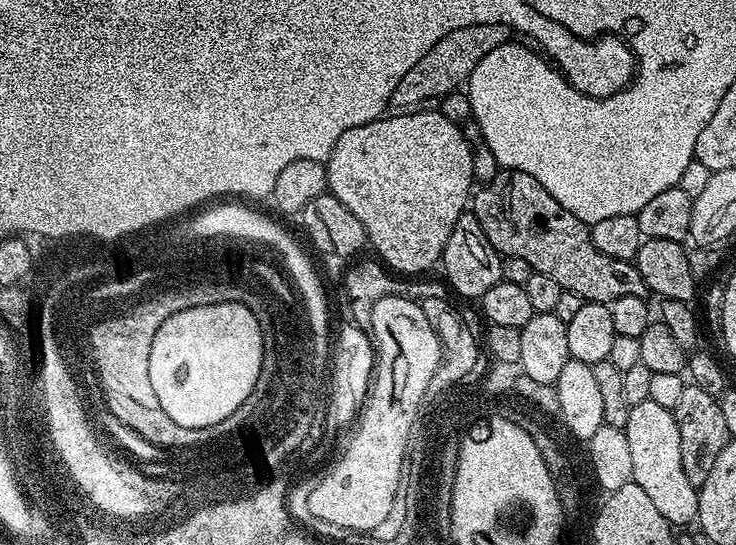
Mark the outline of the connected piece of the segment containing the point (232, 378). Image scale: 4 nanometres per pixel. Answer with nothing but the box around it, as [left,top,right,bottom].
[150,302,264,428]

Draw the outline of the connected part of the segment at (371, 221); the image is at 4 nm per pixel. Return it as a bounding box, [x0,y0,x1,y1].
[326,110,474,274]

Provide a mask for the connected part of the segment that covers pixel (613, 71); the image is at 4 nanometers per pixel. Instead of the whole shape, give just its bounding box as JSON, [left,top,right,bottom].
[519,3,638,98]

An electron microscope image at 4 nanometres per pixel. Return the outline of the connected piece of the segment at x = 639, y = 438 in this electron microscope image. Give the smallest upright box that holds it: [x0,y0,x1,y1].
[624,399,700,524]

